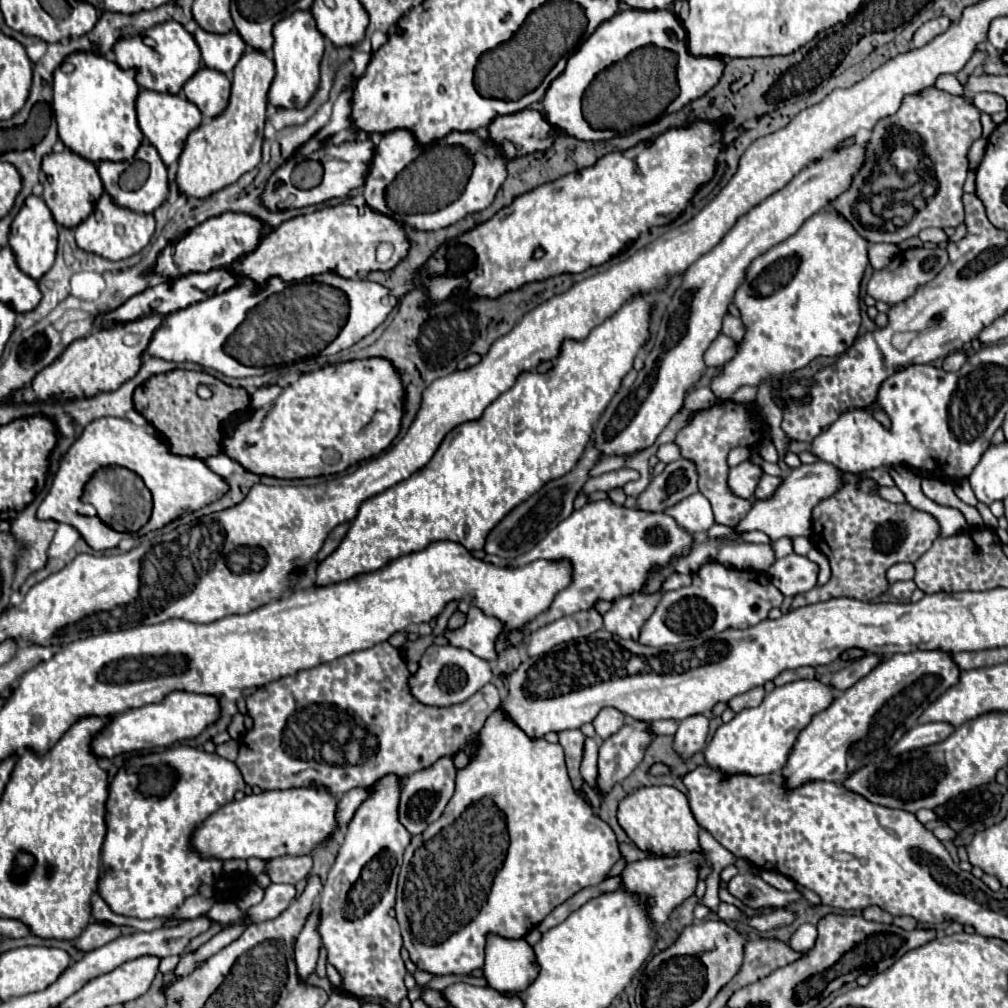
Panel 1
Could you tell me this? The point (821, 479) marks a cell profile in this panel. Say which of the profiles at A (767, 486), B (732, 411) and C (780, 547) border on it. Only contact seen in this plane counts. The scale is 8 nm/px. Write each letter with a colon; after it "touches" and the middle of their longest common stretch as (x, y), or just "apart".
A: touches (772, 492)
B: touches (746, 513)
C: touches (783, 536)

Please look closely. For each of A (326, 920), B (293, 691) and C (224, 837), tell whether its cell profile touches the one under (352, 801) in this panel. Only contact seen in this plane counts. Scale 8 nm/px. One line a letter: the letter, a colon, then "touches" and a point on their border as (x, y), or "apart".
A: touches (357, 809)
B: touches (352, 788)
C: touches (334, 815)

